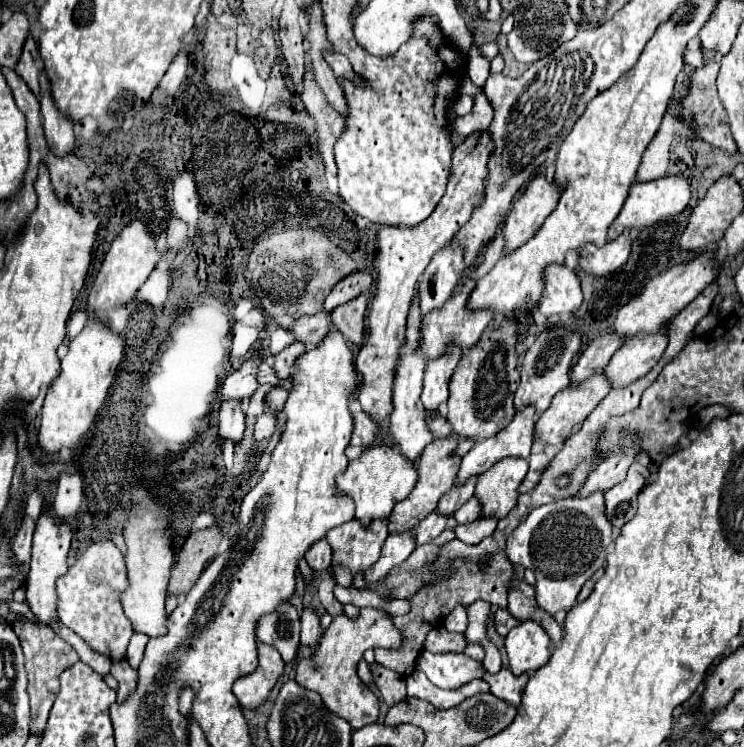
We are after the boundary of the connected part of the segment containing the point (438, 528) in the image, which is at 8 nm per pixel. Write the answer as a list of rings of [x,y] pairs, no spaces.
[[[437,512],[429,514],[423,522],[419,522],[419,524],[413,528],[413,534],[415,534],[415,542],[417,542],[417,546],[435,540],[445,528],[447,528],[447,518],[439,516]]]

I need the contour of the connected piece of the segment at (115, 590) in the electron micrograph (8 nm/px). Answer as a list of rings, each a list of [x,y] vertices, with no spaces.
[[[111,540],[91,544],[57,582],[59,620],[111,662],[123,662],[127,658],[125,650],[133,634],[133,624],[125,616],[121,604],[121,594],[127,590],[127,584],[125,558]]]

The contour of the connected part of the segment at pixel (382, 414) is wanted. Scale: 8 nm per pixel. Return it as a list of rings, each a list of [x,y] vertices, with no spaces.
[[[475,132],[465,138],[463,144],[459,144],[453,150],[453,160],[451,160],[451,178],[447,182],[447,192],[437,204],[435,212],[423,220],[417,226],[399,226],[399,228],[381,228],[377,232],[377,248],[375,248],[375,258],[373,266],[377,272],[377,282],[375,282],[375,296],[371,300],[371,310],[369,310],[369,328],[367,328],[367,338],[355,356],[355,370],[361,376],[361,388],[357,390],[357,400],[361,402],[363,410],[375,418],[375,422],[383,422],[391,412],[393,412],[393,380],[395,380],[395,368],[399,364],[399,350],[405,344],[405,330],[407,330],[407,314],[411,308],[411,300],[415,296],[415,286],[423,274],[423,270],[429,266],[431,258],[445,248],[451,238],[457,234],[457,230],[469,220],[471,212],[475,206],[481,204],[481,194],[483,194],[483,178],[487,176],[487,158],[493,150],[493,142],[489,138],[489,132]]]

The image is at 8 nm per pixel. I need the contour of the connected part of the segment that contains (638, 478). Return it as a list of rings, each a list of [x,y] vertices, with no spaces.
[[[643,466],[631,468],[625,482],[619,482],[617,486],[605,492],[605,516],[617,528],[621,528],[627,520],[635,516],[637,494],[645,486],[643,470]]]

